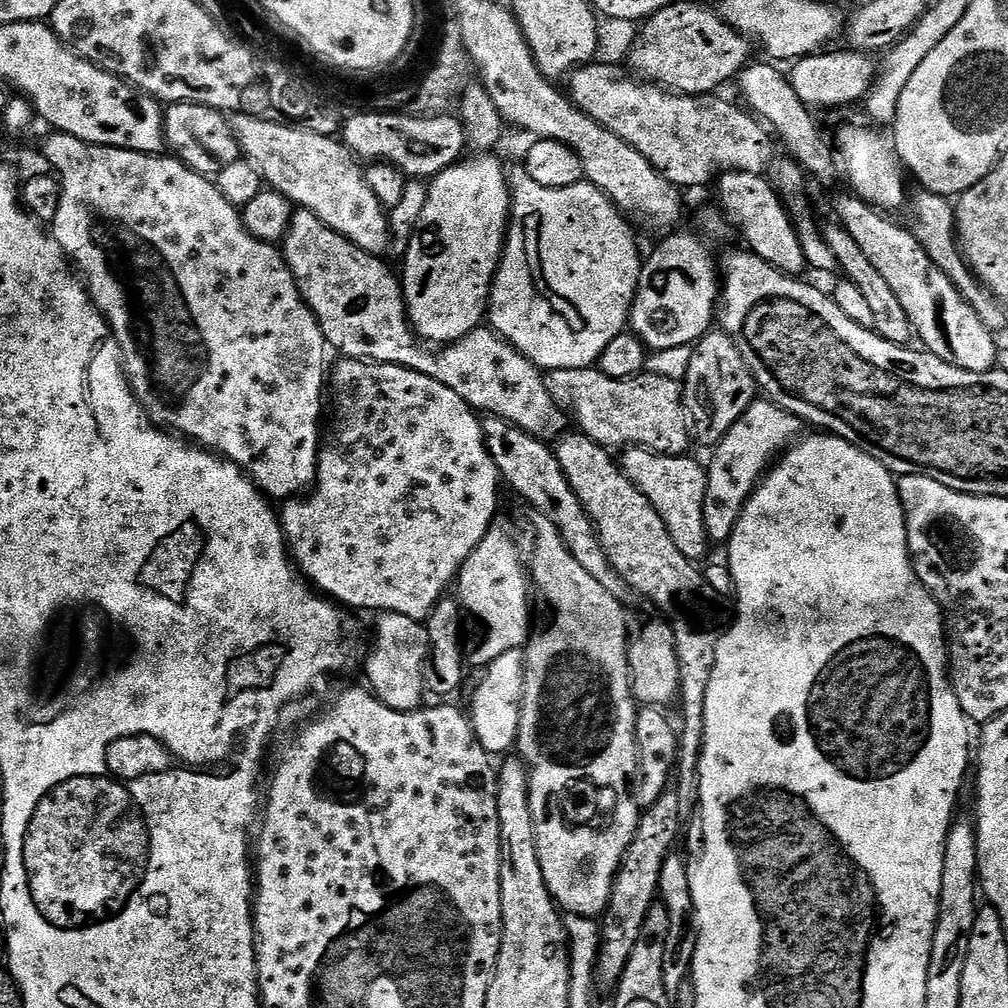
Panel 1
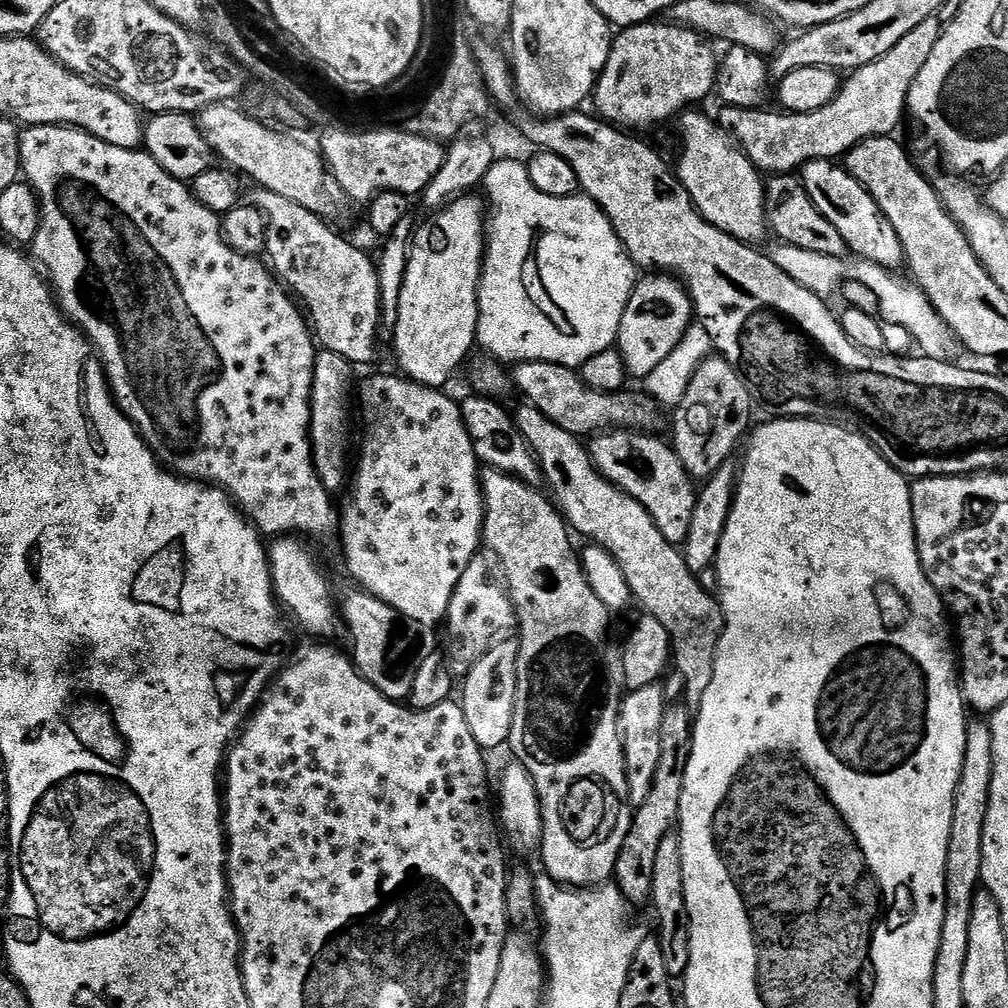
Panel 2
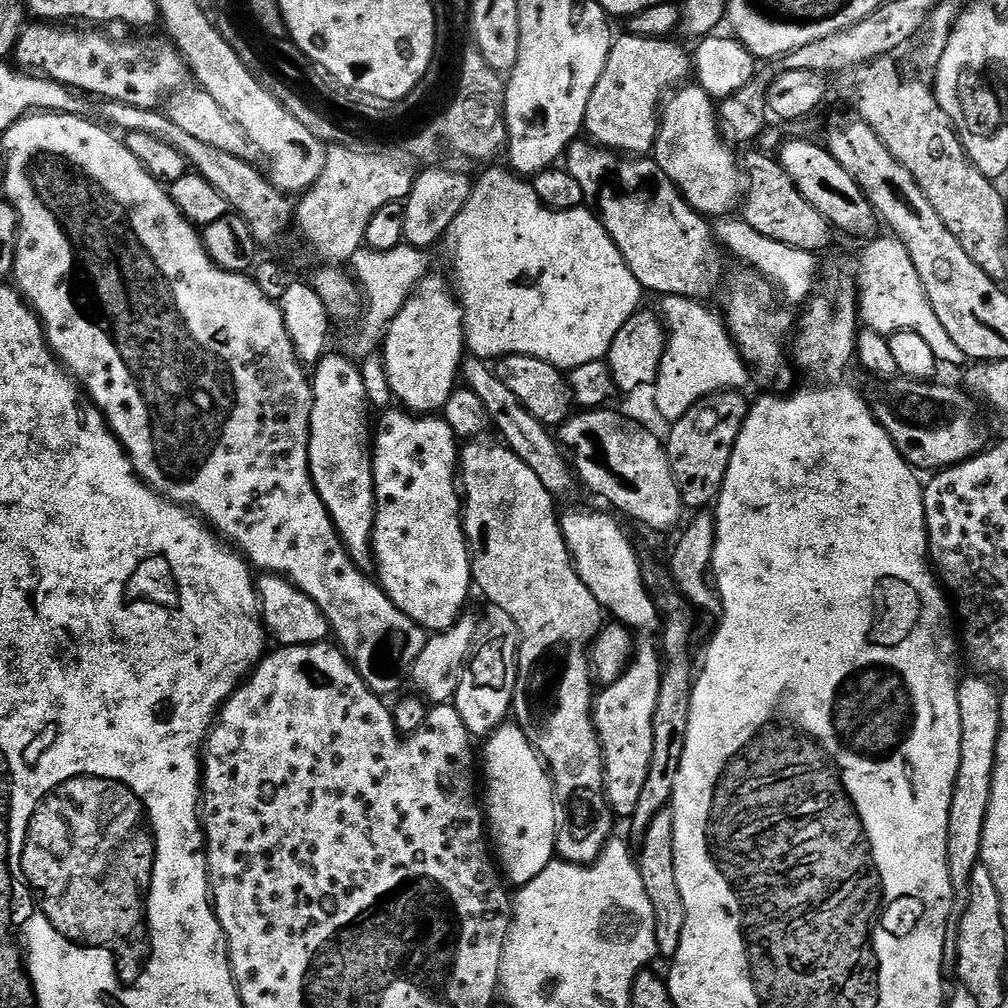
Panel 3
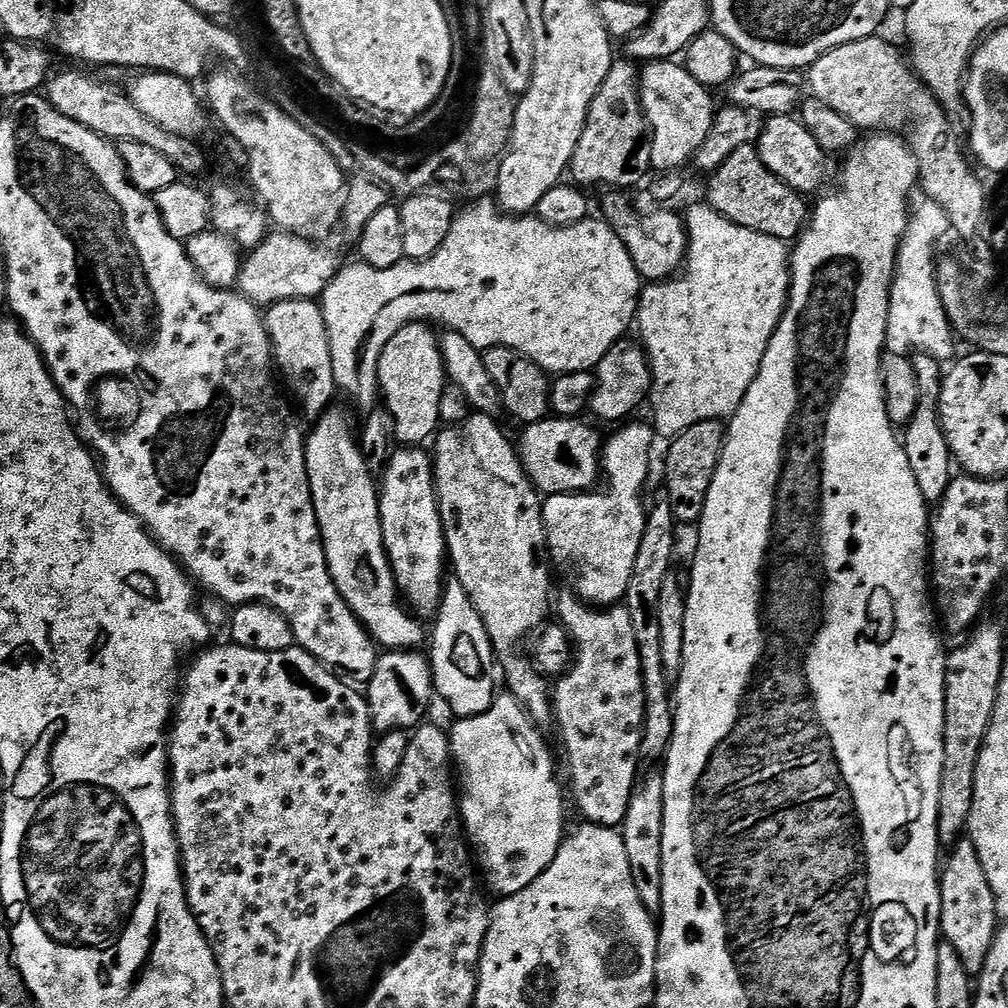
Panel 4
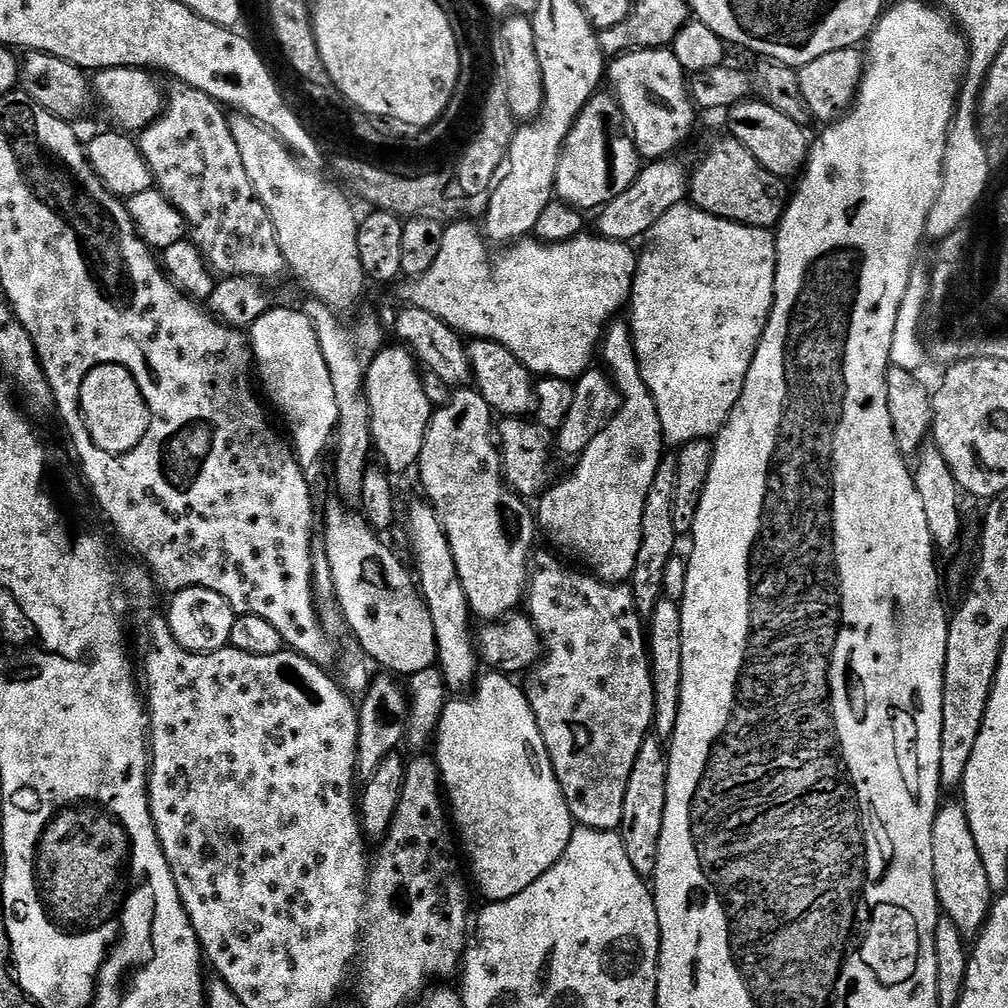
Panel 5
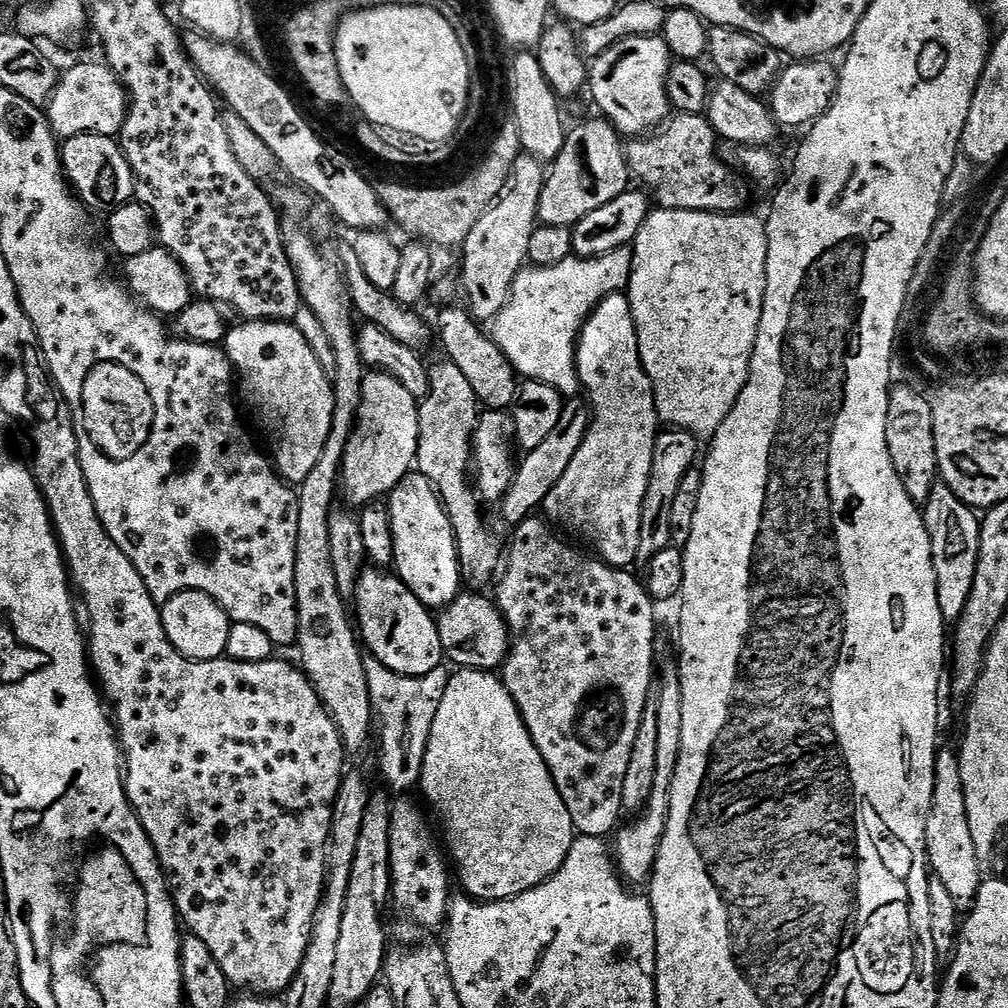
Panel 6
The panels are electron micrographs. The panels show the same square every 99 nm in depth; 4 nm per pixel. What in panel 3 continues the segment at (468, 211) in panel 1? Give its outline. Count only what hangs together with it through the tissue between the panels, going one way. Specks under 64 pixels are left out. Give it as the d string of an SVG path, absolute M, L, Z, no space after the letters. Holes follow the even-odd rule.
M425 279L408 297L402 310L392 319L382 341L386 378L392 387L393 397L413 414L436 414L443 409L452 392L458 387L458 377L466 359L464 312L460 309L460 301L449 291L446 284L444 289L442 281L432 279Z

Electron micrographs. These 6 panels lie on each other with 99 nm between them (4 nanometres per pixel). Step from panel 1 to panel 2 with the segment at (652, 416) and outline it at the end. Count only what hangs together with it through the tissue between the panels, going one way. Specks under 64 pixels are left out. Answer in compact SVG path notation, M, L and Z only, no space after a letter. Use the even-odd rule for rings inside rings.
M526 360L517 363L510 375L515 389L524 395L523 399L532 404L554 426L562 426L570 434L581 438L608 429L616 430L648 430L652 424L652 412L644 405L645 397L631 396L628 390L622 392L599 392L588 388L579 371L566 366L558 366L554 362L538 362Z

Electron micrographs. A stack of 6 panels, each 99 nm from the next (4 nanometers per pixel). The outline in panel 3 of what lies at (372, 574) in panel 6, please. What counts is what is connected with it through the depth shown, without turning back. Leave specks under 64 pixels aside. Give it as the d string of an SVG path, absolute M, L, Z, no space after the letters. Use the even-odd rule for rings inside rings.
M325 353L312 372L308 465L315 489L331 514L340 541L356 568L366 572L374 564L371 538L375 528L376 493L371 452L372 421L368 418L370 405L361 367L351 357L344 356Z

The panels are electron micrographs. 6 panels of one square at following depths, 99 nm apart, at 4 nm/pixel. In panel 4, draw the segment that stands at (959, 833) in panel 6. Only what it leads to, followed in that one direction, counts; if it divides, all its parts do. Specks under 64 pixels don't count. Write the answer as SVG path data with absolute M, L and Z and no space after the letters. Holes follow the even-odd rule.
M957 840L951 852L952 857L943 861L940 872L940 930L943 939L954 946L954 950L958 950L958 958L962 958L962 966L966 966L969 976L976 978L986 966L990 946L996 937L998 917L994 906L994 890L990 890L990 882L986 882L986 870L982 870L982 862L978 862L978 850L974 850L972 840Z

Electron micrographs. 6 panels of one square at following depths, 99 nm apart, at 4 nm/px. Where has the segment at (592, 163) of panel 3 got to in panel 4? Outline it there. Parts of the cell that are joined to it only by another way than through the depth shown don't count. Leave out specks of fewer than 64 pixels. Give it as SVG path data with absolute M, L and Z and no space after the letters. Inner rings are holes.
M612 190L607 193L609 196L604 200L604 212L602 212L603 219L611 224L612 228L622 238L622 242L626 246L626 250L630 250L630 258L634 262L634 266L641 274L645 281L655 282L657 280L667 280L669 276L680 271L688 254L688 229L685 221L680 220L672 212L667 212L667 207L660 206L657 212L635 212L634 209L628 205L628 200L623 191Z

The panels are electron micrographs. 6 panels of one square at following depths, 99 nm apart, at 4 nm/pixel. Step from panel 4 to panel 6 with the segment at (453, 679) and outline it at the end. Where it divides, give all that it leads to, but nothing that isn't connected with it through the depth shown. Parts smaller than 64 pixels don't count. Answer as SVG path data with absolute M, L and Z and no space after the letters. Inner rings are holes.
M410 474L400 487L391 492L386 507L394 530L395 575L429 610L443 610L460 595L462 577L456 531L450 526L440 495L425 476Z

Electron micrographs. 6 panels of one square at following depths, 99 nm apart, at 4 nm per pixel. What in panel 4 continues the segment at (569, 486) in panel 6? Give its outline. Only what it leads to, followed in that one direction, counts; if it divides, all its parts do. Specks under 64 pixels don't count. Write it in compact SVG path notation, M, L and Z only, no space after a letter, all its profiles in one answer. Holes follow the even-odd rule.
M648 422L632 423L617 427L617 432L603 441L602 472L606 480L608 476L605 492L589 490L550 496L543 501L544 534L547 551L552 551L551 563L564 571L580 599L593 606L616 606L623 601L630 574L634 574L638 546L642 546L646 504L640 501L640 491L652 464L654 428Z

